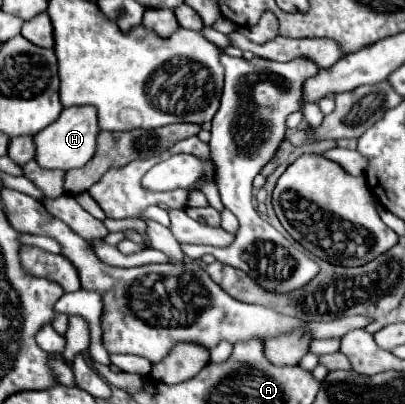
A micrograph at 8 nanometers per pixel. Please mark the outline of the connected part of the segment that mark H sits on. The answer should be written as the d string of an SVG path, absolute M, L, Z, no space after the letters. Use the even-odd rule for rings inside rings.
M69 107L63 109L57 121L53 121L49 127L39 131L35 135L35 145L37 145L37 155L35 161L43 169L61 169L69 171L75 167L83 167L93 159L95 149L97 149L97 109L95 107Z

